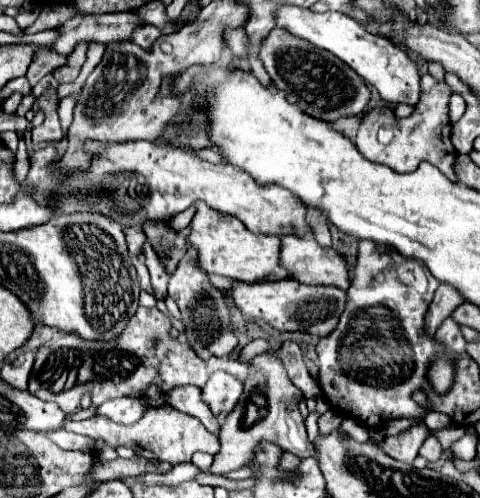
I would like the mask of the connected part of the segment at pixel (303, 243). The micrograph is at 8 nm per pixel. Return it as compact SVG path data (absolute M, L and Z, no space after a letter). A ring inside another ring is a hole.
M294 235L280 237L280 265L290 273L290 279L302 283L322 283L340 289L348 287L348 267L340 253L322 249L314 239L298 239Z

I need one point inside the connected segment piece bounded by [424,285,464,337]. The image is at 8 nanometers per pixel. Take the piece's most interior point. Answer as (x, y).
(445, 300)

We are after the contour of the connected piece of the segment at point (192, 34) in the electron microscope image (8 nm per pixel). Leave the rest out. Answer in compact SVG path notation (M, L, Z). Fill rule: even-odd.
M212 1L200 11L200 19L194 25L182 27L172 35L162 35L152 49L144 49L132 41L110 43L104 51L102 61L96 69L88 75L76 107L74 107L74 121L68 127L68 149L58 163L62 173L72 173L78 169L88 167L88 157L82 155L80 165L80 141L84 139L98 139L98 141L130 141L130 139L144 139L144 141L160 141L172 117L176 115L180 101L176 97L168 97L164 101L156 101L156 93L160 89L162 77L172 77L172 73L180 73L188 69L188 65L210 65L220 59L224 49L224 41L220 39L224 25L244 25L248 11L236 1ZM160 43L172 45L172 55L160 49Z

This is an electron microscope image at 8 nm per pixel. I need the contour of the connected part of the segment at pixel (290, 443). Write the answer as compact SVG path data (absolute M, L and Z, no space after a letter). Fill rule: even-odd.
M258 355L252 361L252 367L254 369L248 383L244 383L244 393L236 409L224 419L224 425L220 429L220 451L214 455L214 463L210 467L210 473L214 475L224 475L248 467L252 463L256 447L262 441L274 443L298 457L317 456L314 445L308 443L304 419L298 411L302 391L288 381L288 375L282 371L282 365L276 357L274 361L262 361L262 355Z

